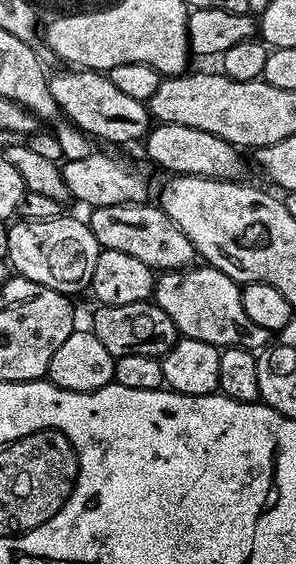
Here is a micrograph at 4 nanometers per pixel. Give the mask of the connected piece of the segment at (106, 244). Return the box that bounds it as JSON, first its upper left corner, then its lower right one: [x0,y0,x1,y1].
[88,203,196,272]

